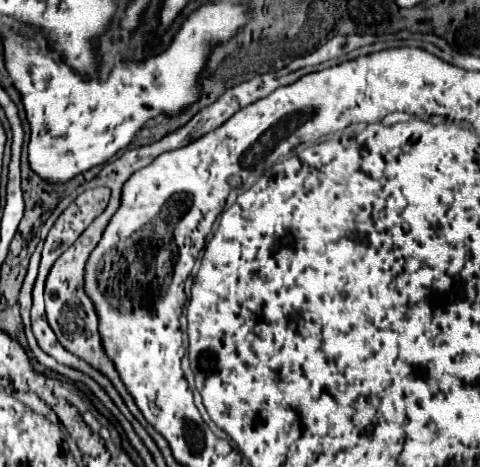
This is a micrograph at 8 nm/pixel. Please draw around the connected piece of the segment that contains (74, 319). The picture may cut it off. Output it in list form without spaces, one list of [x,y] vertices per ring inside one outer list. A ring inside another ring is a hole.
[[[96,228],[86,230],[52,266],[50,276],[46,280],[46,290],[44,290],[44,300],[46,300],[46,314],[48,314],[48,322],[52,326],[52,330],[56,332],[60,344],[70,350],[72,354],[84,358],[86,362],[90,362],[94,368],[98,368],[102,374],[106,374],[112,384],[116,388],[120,388],[122,392],[122,380],[118,376],[118,370],[112,366],[112,360],[108,360],[108,356],[104,356],[104,348],[100,346],[100,332],[98,332],[98,316],[94,310],[94,304],[90,300],[90,296],[84,290],[84,268],[86,268],[86,260],[92,252],[92,248],[96,246],[98,238],[96,238]]]

